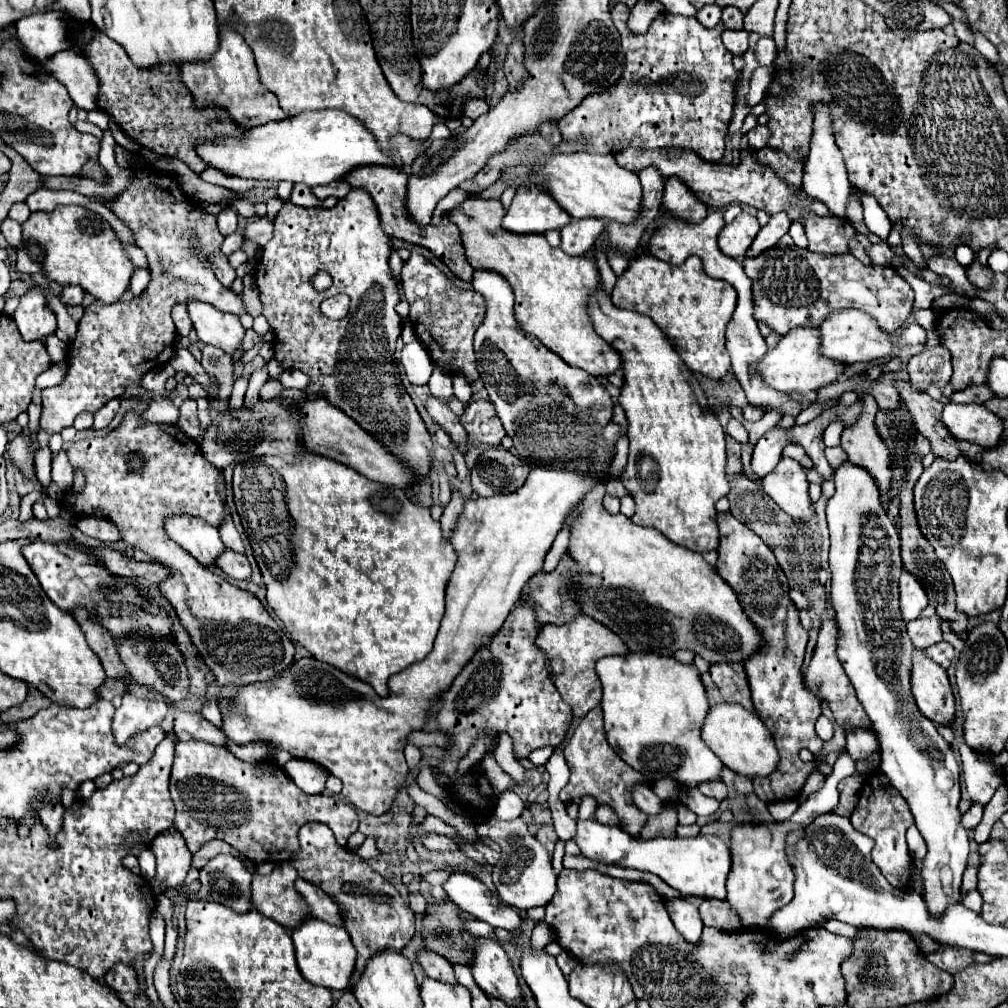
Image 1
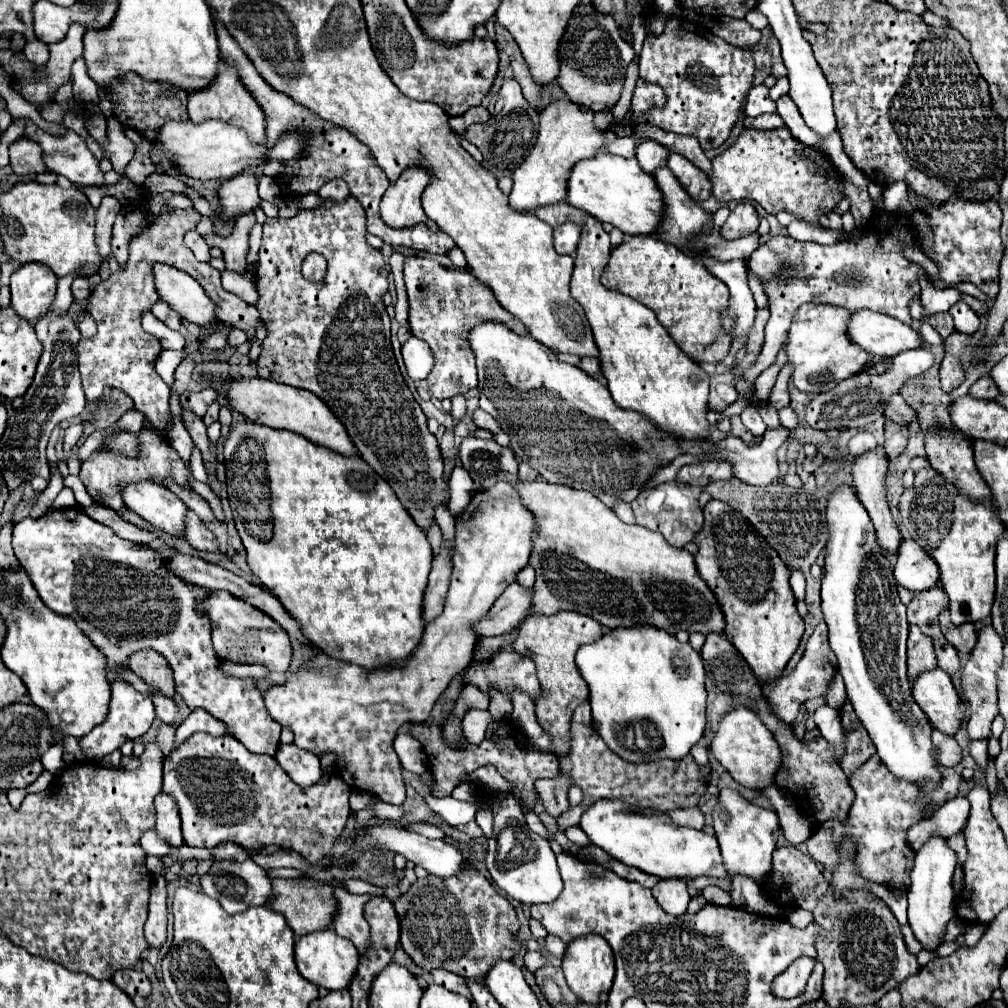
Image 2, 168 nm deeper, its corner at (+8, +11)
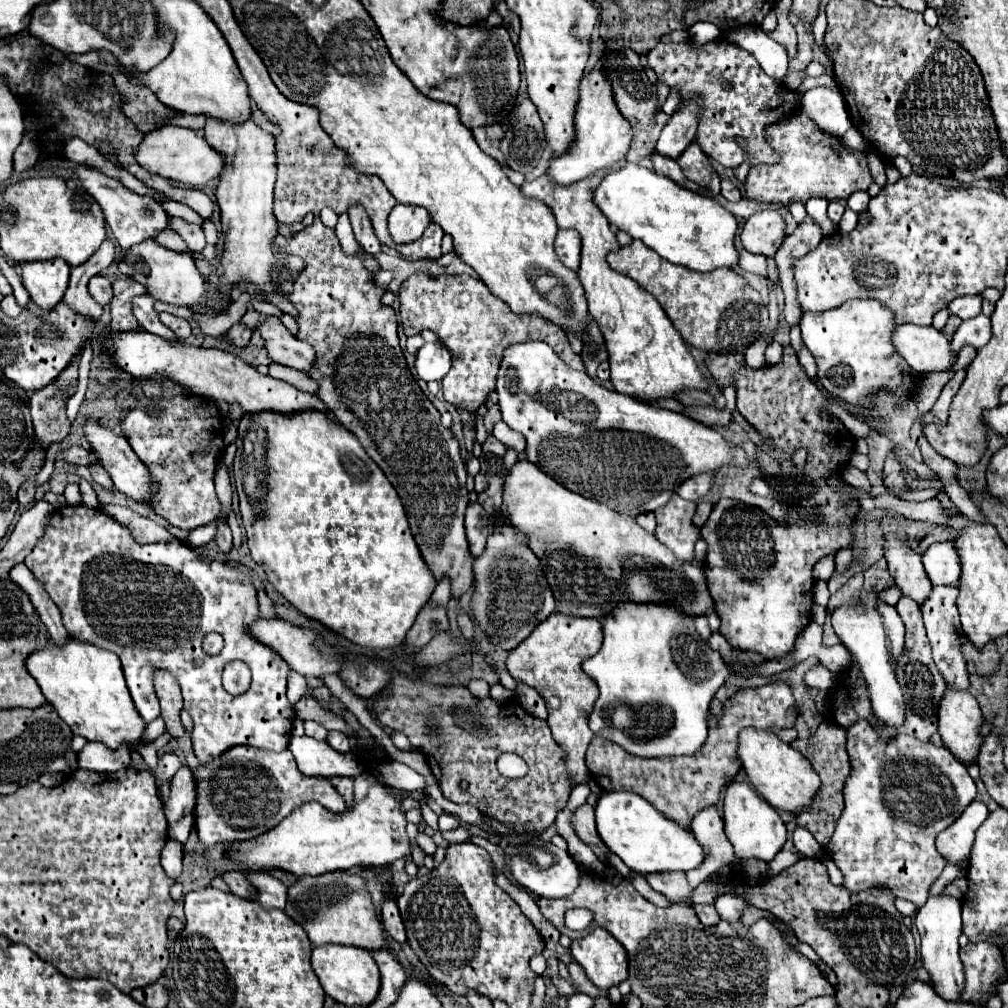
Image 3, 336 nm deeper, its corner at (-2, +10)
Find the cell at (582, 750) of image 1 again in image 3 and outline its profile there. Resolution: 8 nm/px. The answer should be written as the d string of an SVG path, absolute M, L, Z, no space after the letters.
M784 681L756 689L740 689L722 703L722 709L722 715L708 713L708 739L694 755L640 759L628 755L628 751L624 751L616 743L608 741L606 745L604 739L594 737L586 753L586 765L604 791L634 791L648 803L652 803L664 817L670 817L674 823L690 829L694 813L702 811L704 807L716 805L722 787L728 783L728 779L732 781L742 769L742 763L736 755L738 733L744 727L776 733L780 729L792 727L798 717L792 689Z

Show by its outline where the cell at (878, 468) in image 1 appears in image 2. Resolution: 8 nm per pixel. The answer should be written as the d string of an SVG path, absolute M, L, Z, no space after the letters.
M876 446L874 450L868 450L852 460L852 480L854 480L854 488L858 492L858 498L864 504L864 508L868 510L868 514L872 516L872 522L876 528L876 540L880 542L880 546L886 552L892 554L900 546L900 532L896 528L896 522L892 518L888 500L886 500L886 494L888 494L886 472L888 472L888 454L886 454L884 446Z

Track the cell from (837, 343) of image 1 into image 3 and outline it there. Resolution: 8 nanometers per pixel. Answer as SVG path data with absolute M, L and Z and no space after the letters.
M898 325L892 333L892 339L896 351L914 371L922 375L932 371L948 371L956 363L950 339L934 327Z

